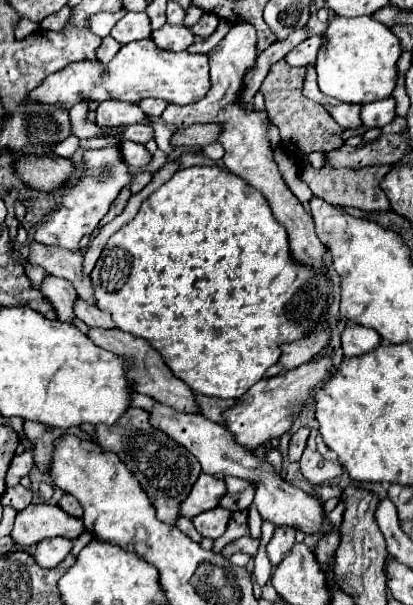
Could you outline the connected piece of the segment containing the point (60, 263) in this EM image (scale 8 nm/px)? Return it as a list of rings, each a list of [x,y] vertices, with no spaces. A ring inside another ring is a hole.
[[[32,238],[28,242],[28,248],[30,248],[28,262],[32,266],[42,266],[48,274],[58,276],[58,278],[66,278],[68,282],[72,282],[72,286],[76,288],[76,292],[82,300],[86,300],[88,304],[96,302],[92,282],[88,276],[82,274],[80,250],[72,252],[72,250],[64,250],[58,246],[46,246],[46,244],[40,244]]]

